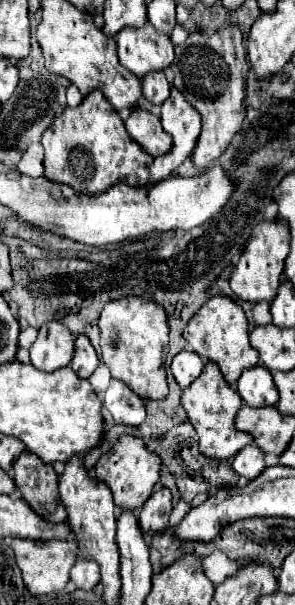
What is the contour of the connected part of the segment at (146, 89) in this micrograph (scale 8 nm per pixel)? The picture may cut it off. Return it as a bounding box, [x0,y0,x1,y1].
[141,72,171,106]

